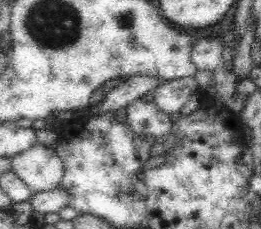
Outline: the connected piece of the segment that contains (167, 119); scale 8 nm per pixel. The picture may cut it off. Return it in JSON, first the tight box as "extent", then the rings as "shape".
{"extent":[126,96,173,140],"shape":[[[149,96],[131,101],[126,107],[127,126],[135,135],[161,140],[172,132],[173,122],[170,114],[158,108]]]}

